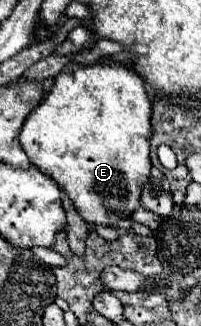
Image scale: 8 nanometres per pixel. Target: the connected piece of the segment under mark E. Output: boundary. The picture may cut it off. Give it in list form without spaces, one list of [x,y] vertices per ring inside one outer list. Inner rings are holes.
[[[99,58],[93,64],[81,64],[79,68],[69,72],[61,72],[59,76],[55,76],[55,82],[51,86],[51,90],[43,96],[43,100],[39,102],[39,106],[27,116],[23,130],[21,130],[21,146],[25,150],[25,154],[29,156],[31,164],[37,166],[39,170],[43,170],[45,174],[49,174],[73,200],[75,208],[79,210],[79,214],[83,216],[85,222],[89,224],[105,224],[105,226],[113,226],[119,218],[129,218],[131,212],[135,212],[139,208],[139,196],[141,196],[141,188],[149,176],[151,170],[151,160],[149,160],[149,138],[151,138],[151,100],[149,94],[145,90],[145,80],[141,80],[141,76],[129,68],[127,64],[115,62],[113,58]]]

